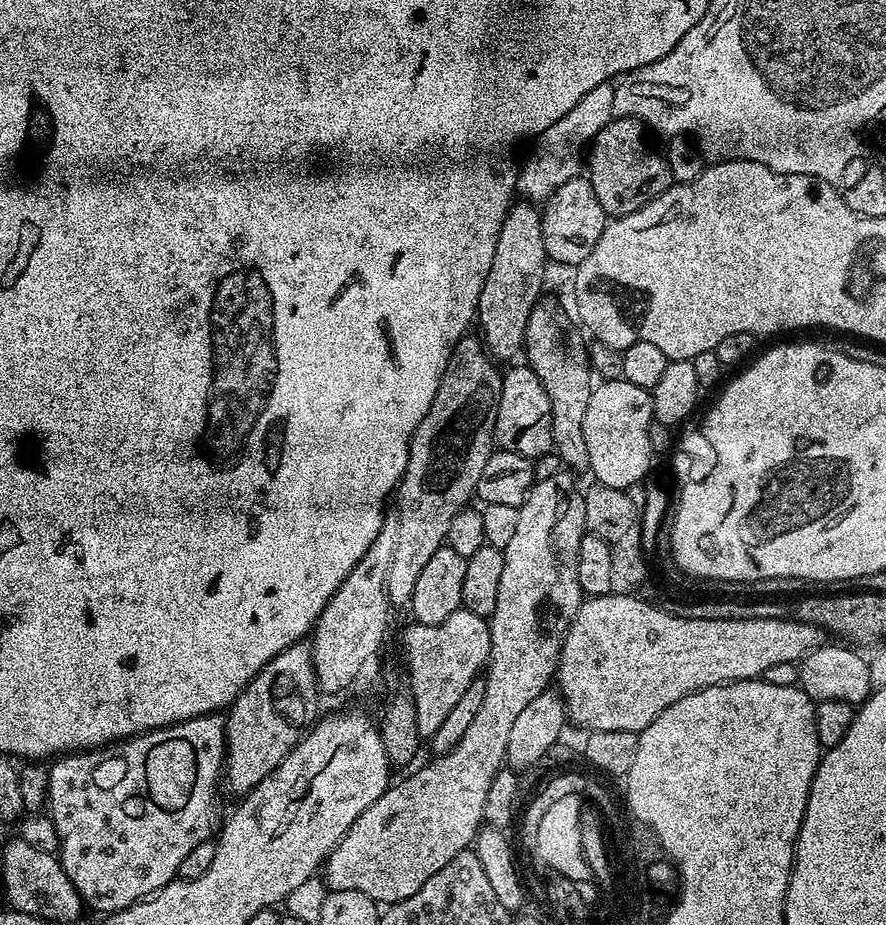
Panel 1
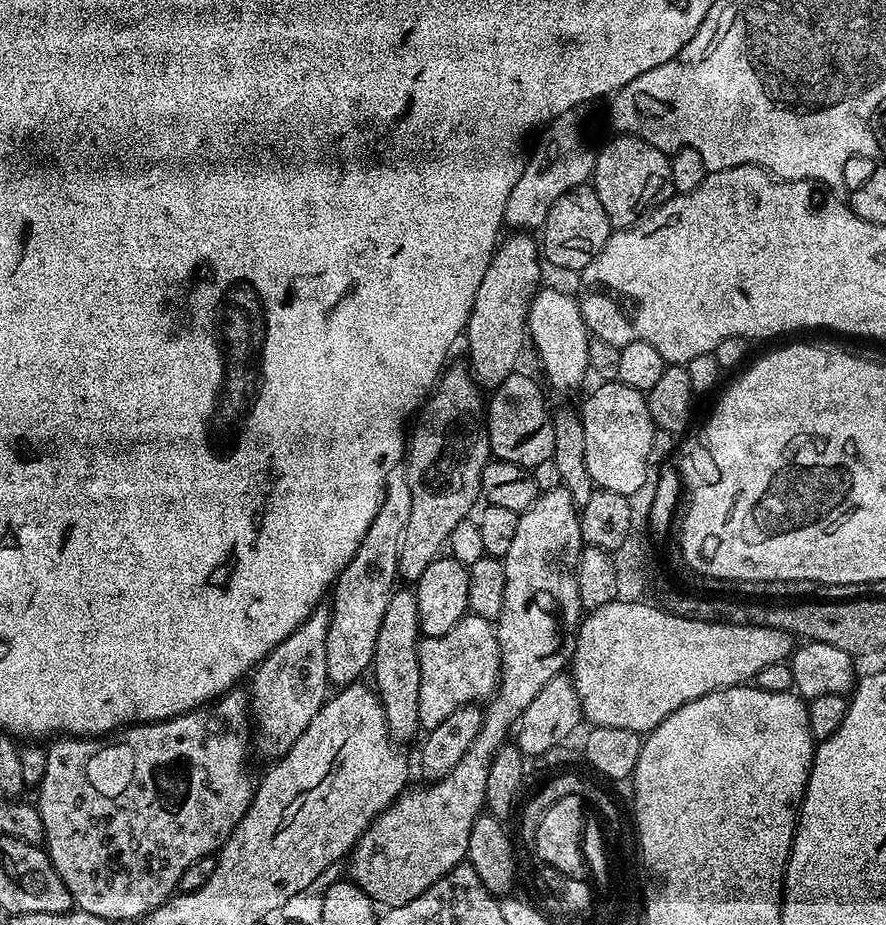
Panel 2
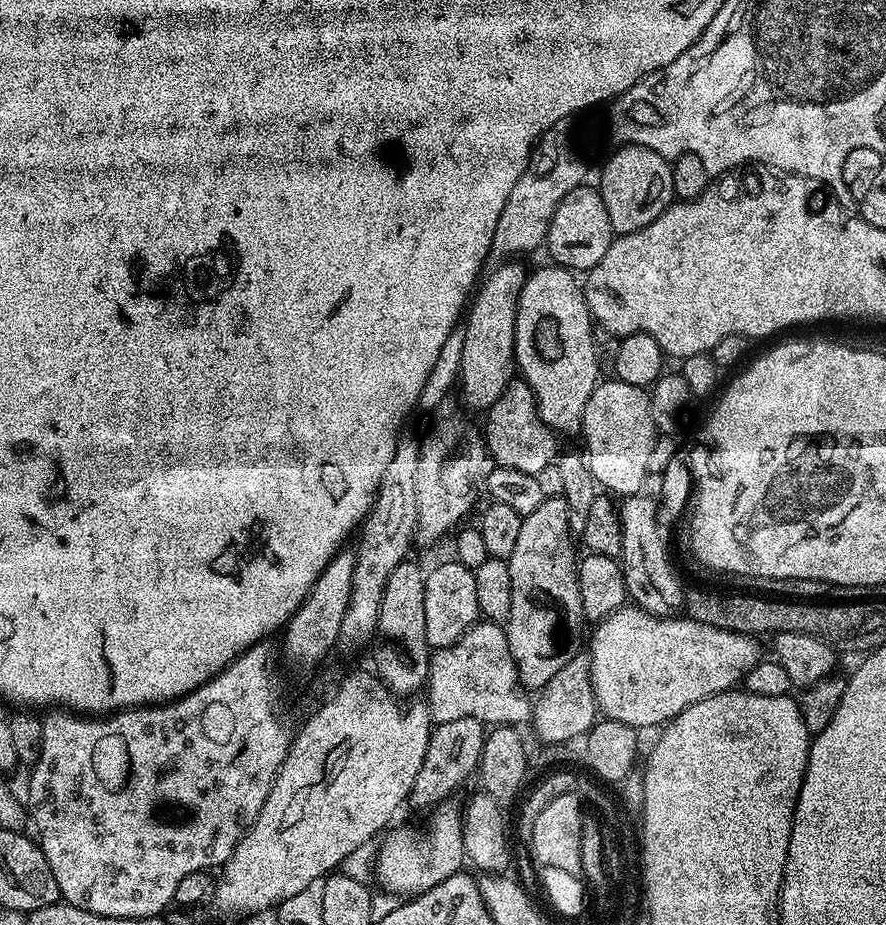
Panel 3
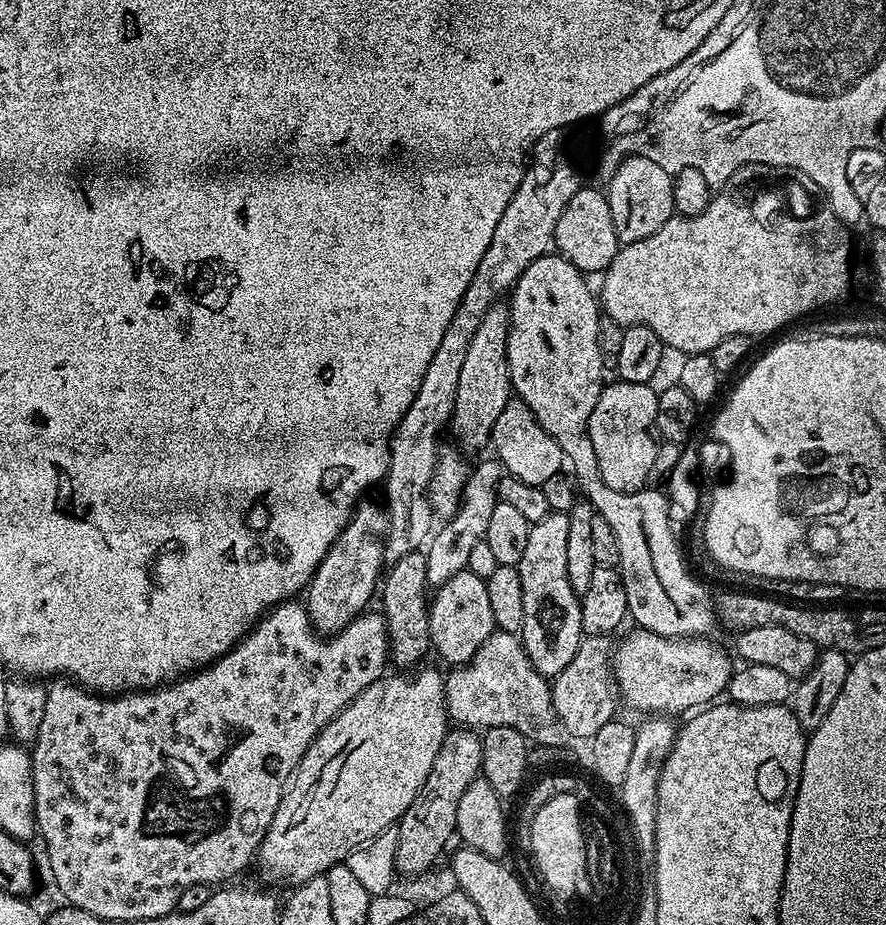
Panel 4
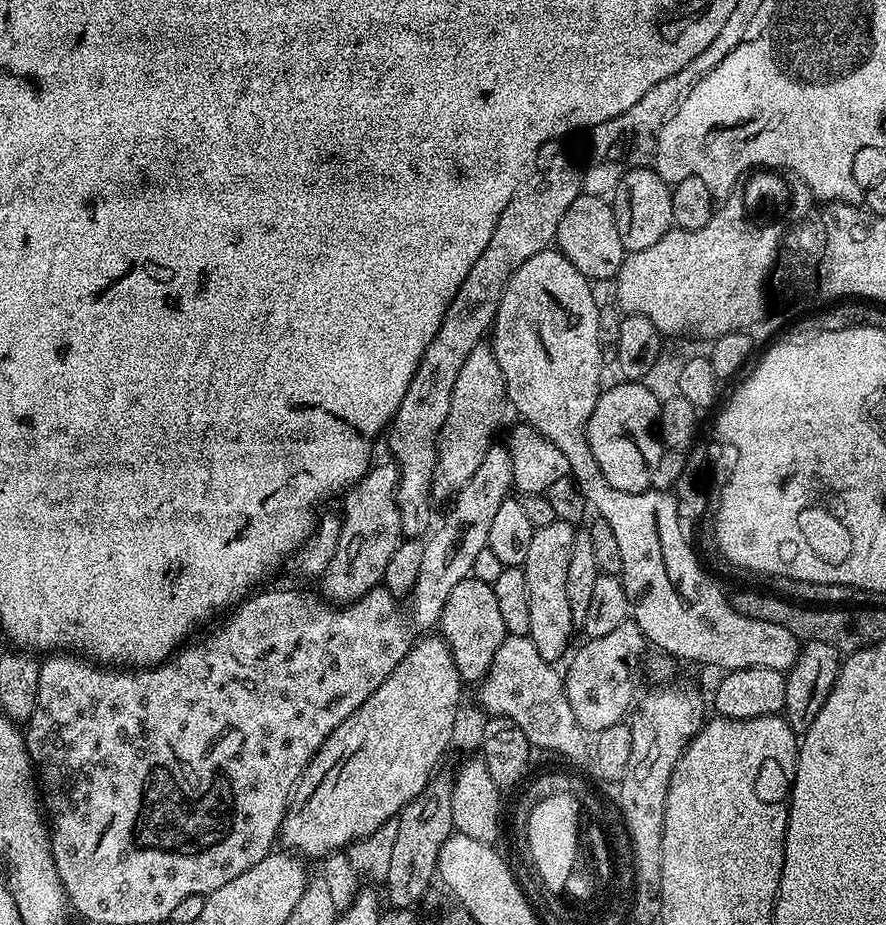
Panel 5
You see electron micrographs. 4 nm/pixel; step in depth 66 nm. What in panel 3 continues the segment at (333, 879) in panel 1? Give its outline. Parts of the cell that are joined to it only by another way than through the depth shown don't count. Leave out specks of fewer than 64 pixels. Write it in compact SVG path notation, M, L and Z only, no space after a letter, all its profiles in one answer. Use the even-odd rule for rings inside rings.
M550 496L534 514L524 517L514 554L507 558L512 602L506 631L521 685L528 690L544 688L581 651L580 631L586 627L586 621L580 597L578 555L572 543L564 497ZM445 802L429 816L432 817L428 820L428 833L425 836L416 836L412 828L393 827L379 841L381 844L380 853L376 856L376 880L386 891L400 896L396 898L420 896L426 890L438 886L438 882L446 882L450 874L465 867L466 857L462 842L464 817L461 809L455 808L452 802Z

